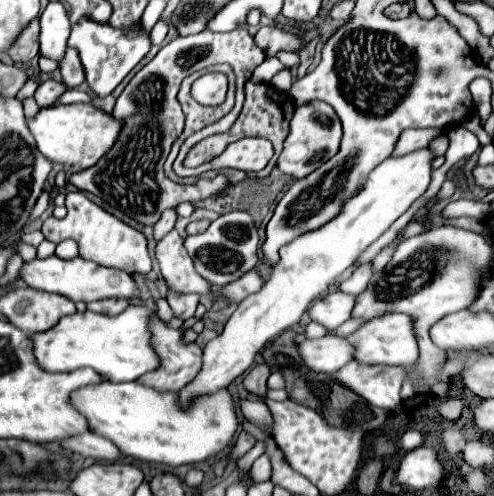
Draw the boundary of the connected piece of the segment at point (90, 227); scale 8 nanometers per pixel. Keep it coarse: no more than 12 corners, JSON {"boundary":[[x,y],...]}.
{"boundary":[[67,192],[67,216],[47,218],[49,242],[135,274],[151,272],[141,232]]}

